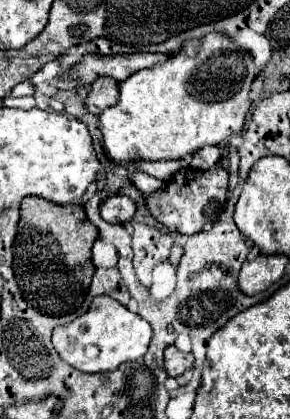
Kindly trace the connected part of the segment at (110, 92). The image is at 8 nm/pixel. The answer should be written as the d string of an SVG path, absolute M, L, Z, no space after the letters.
M98 77L88 87L84 105L92 115L98 115L102 109L116 105L116 101L118 101L118 83L112 77Z

